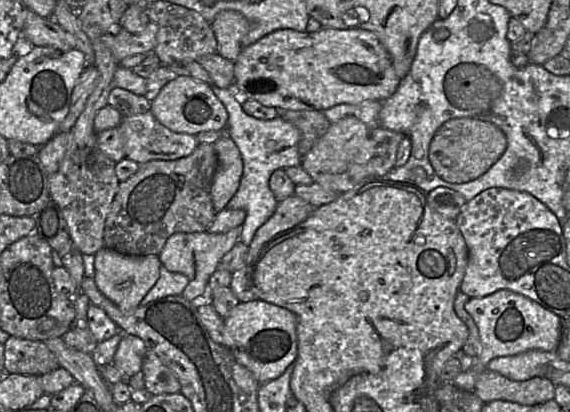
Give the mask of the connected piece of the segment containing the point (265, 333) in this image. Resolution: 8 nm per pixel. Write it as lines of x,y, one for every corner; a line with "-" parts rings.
256,299
237,304
223,321
227,348
259,383
276,379
295,361
298,353
297,317
289,310

